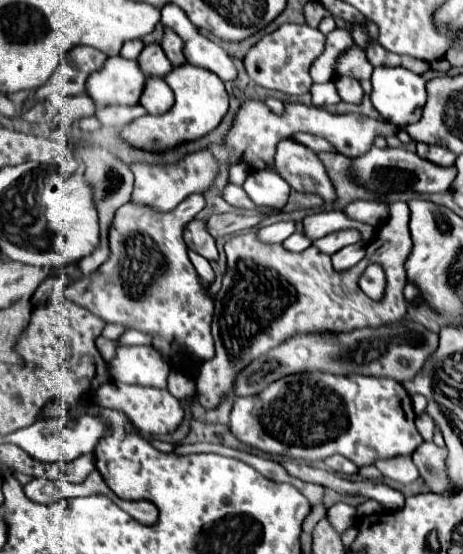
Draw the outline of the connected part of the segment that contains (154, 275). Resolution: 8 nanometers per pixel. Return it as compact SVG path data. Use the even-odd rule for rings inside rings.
M201 194L185 198L175 210L161 214L153 212L145 206L125 204L117 210L115 222L109 232L111 256L109 260L91 276L75 280L69 288L65 288L65 298L81 304L95 316L105 322L125 324L129 328L153 334L153 346L167 360L209 360L213 356L213 338L211 338L211 316L213 316L213 300L209 298L209 290L205 290L199 282L199 276L187 256L187 246L183 242L183 226L195 218L195 214L205 206Z

